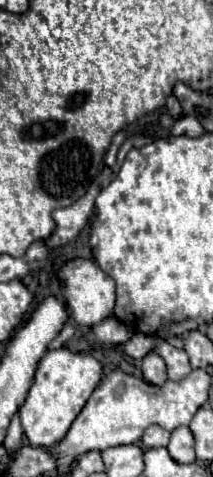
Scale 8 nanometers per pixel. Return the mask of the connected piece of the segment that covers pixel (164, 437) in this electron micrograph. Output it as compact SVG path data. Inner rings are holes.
M157 425L147 427L145 433L143 433L143 437L141 437L141 441L143 441L145 447L167 447L167 443L169 443L169 431L165 431L165 429L157 427Z

